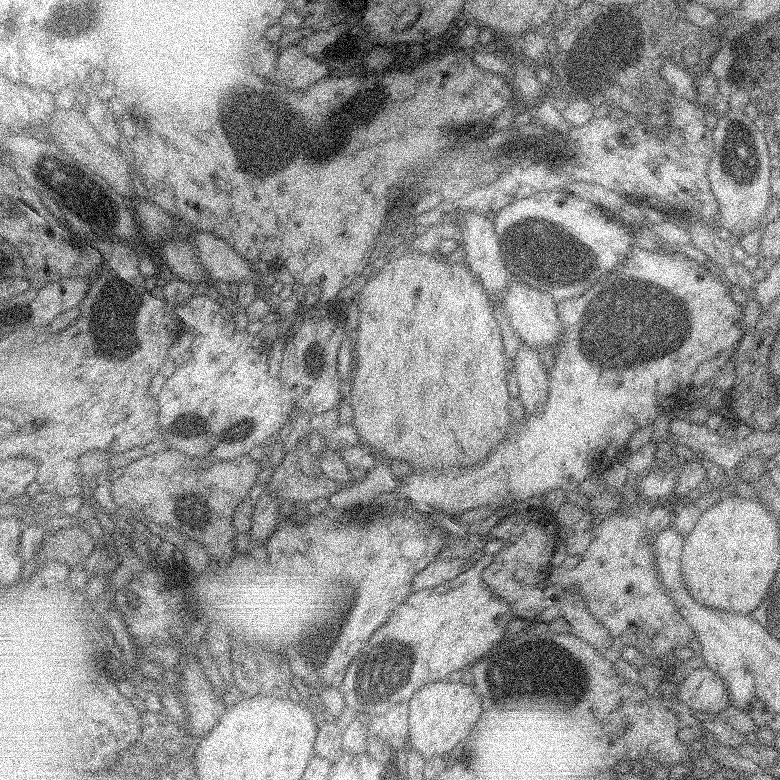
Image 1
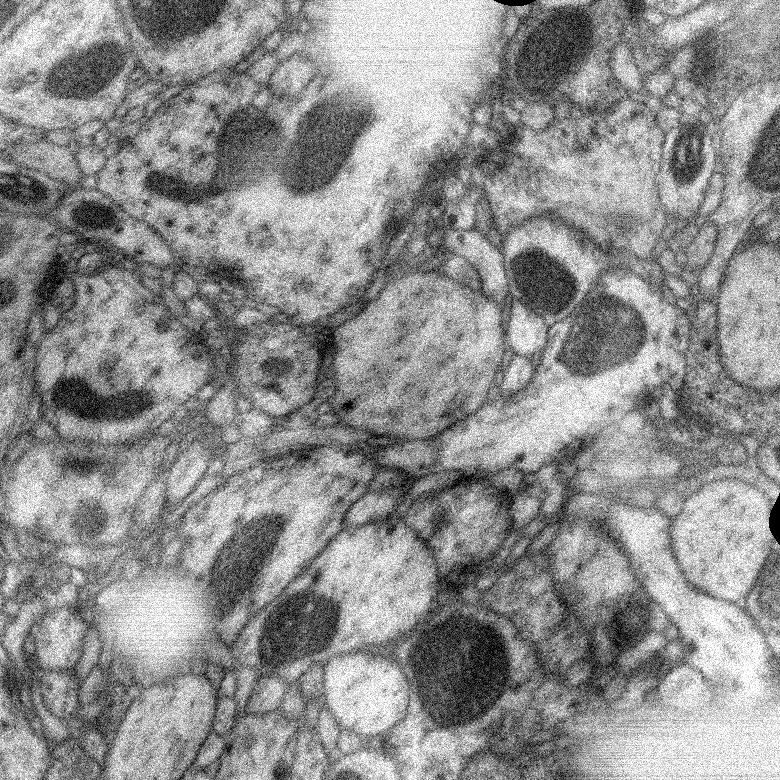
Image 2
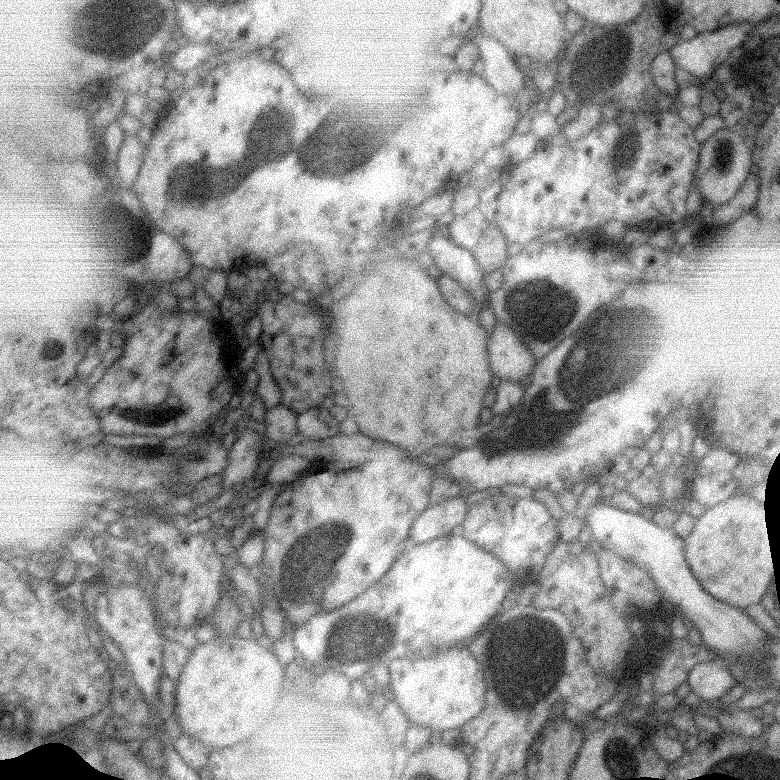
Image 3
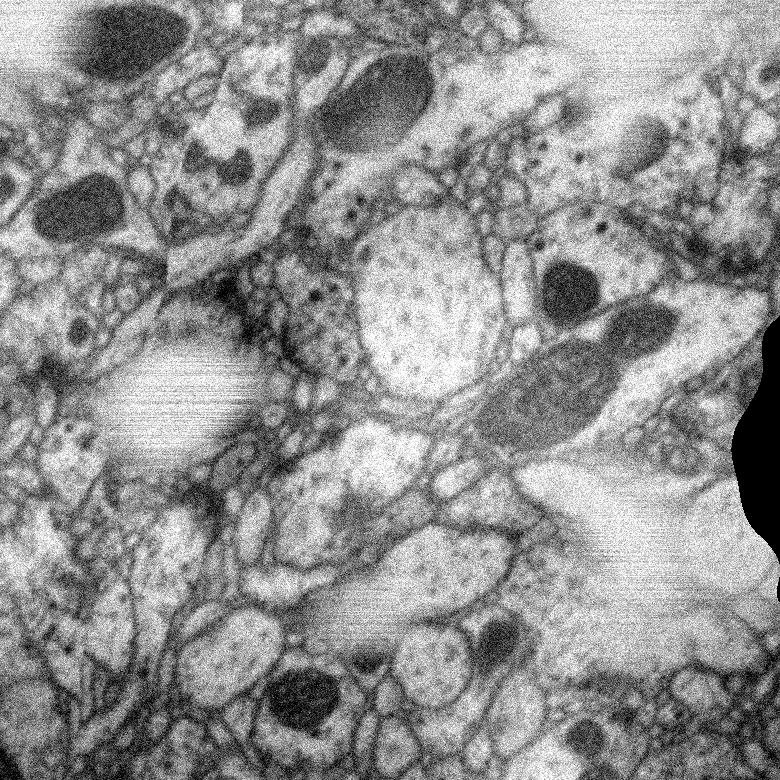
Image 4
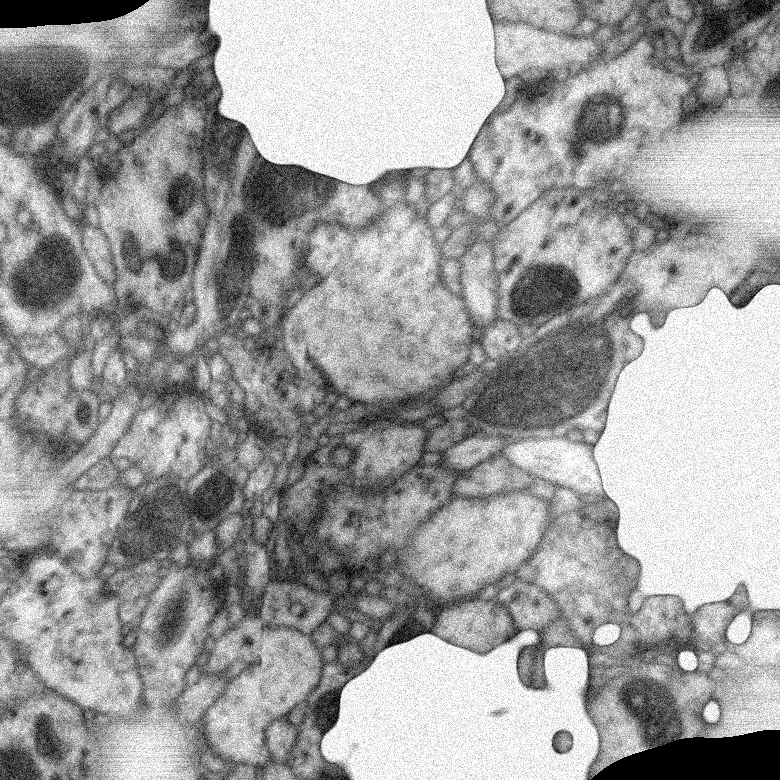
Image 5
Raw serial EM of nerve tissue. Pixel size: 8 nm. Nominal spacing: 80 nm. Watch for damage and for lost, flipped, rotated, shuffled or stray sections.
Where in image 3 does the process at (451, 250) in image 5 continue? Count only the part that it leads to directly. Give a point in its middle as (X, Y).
(491, 250)

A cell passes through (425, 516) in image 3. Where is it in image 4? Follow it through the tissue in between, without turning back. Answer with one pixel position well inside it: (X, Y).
(447, 484)

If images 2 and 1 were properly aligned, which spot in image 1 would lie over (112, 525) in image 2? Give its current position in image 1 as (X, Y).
(211, 521)

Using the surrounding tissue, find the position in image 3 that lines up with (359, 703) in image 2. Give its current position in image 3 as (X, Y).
(431, 703)

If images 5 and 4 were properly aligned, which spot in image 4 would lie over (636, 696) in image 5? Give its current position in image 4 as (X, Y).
(576, 736)

